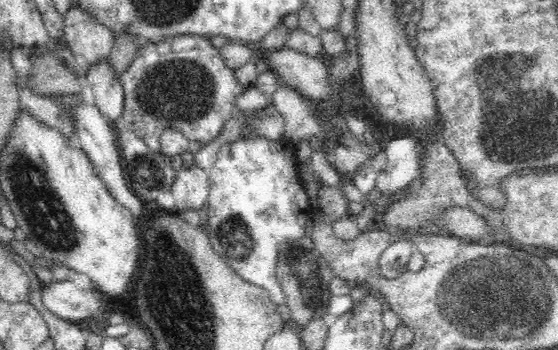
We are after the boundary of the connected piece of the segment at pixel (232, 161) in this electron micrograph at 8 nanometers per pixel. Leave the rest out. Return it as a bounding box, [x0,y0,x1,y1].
[203,136,316,306]

